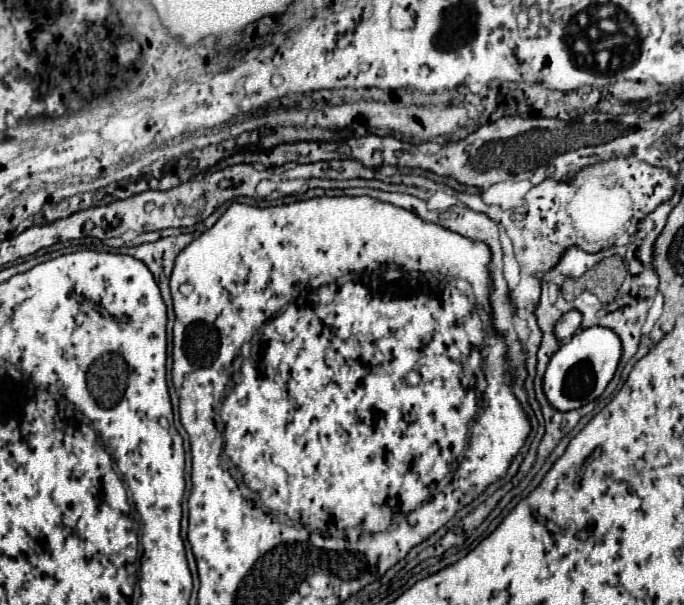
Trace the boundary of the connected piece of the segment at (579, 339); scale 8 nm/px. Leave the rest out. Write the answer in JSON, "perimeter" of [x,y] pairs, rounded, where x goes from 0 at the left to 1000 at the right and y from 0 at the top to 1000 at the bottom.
{"perimeter":[[[882,539],[846,545],[846,552],[841,552],[832,565],[823,565],[803,595],[803,605],[794,621],[794,648],[803,668],[811,678],[832,681],[870,661],[873,655],[882,651],[885,638],[893,631],[905,592],[908,592],[908,562],[902,559],[902,552],[896,552],[896,545]]]}

